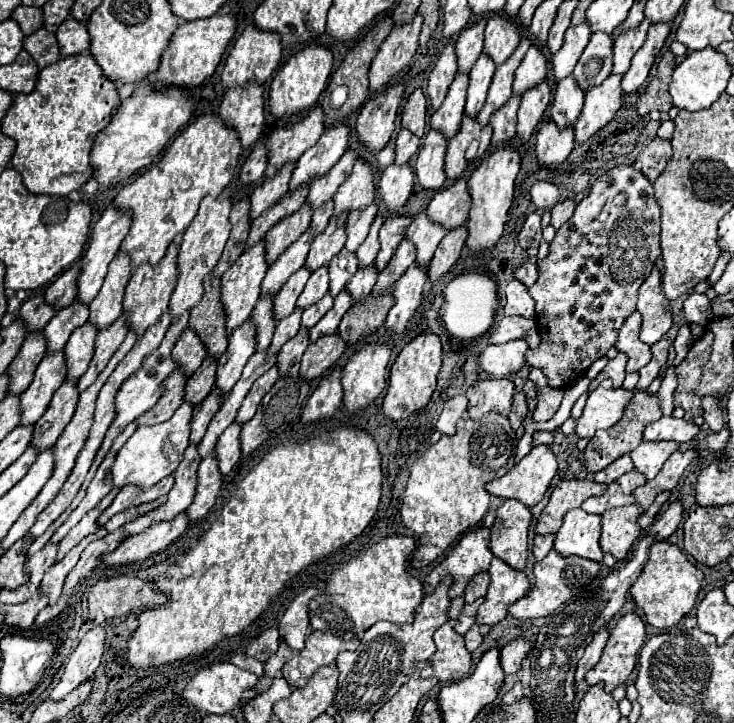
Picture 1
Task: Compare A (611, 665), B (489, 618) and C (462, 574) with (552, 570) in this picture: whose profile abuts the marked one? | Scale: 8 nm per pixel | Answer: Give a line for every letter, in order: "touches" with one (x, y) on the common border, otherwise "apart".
A: apart
B: touches (517, 600)
C: apart

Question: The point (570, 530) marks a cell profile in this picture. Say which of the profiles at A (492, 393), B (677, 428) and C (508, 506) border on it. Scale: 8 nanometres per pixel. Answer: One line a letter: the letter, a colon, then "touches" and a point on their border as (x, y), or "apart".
A: apart
B: apart
C: apart

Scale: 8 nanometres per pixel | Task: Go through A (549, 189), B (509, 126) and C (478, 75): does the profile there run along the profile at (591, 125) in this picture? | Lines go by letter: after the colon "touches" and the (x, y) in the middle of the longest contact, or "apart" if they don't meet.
A: apart
B: apart
C: apart

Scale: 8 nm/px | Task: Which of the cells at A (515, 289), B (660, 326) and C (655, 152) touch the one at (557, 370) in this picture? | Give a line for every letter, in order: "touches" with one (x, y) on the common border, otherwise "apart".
A: touches (533, 301)
B: touches (639, 288)
C: touches (643, 173)

